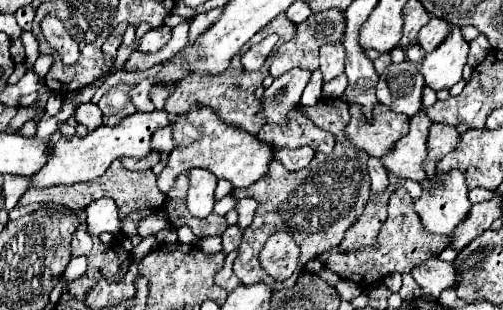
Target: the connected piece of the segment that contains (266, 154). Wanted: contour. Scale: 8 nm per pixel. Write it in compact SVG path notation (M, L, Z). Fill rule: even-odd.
M193 105L187 113L175 117L173 121L173 141L177 141L177 147L171 151L169 155L169 163L165 167L165 171L159 175L159 191L167 193L173 185L173 179L193 167L201 167L201 169L209 169L213 171L213 175L217 179L229 179L233 183L235 189L245 189L249 185L253 185L255 181L259 181L267 169L269 163L275 159L273 151L275 147L271 143L259 141L257 135L251 135L247 129L233 125L233 123L225 123L211 107L199 107ZM169 177L169 187L165 187L161 181Z

